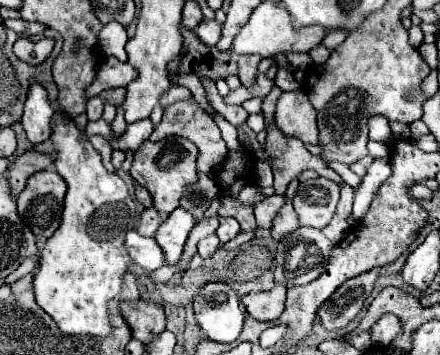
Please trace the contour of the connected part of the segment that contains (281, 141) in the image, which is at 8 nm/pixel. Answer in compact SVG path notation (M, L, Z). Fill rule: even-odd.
M276 126L268 130L264 150L274 158L272 172L274 172L276 194L284 194L288 184L304 170L314 170L324 178L336 180L336 184L342 182L342 178L332 168L328 168L320 156L310 154L300 140L282 136L282 132L278 132Z

